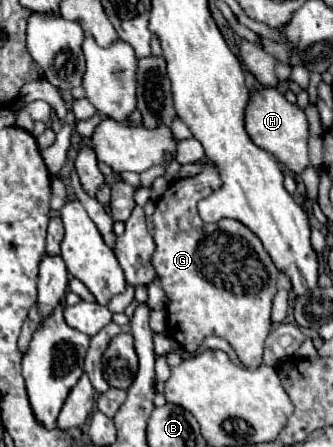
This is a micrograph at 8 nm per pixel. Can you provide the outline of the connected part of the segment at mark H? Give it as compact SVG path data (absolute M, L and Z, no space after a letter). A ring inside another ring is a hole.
M259 88L251 96L247 110L245 110L245 130L259 148L271 152L293 174L301 174L309 166L309 154L307 154L309 122L307 122L307 116L297 104L287 102L287 98L277 88Z

